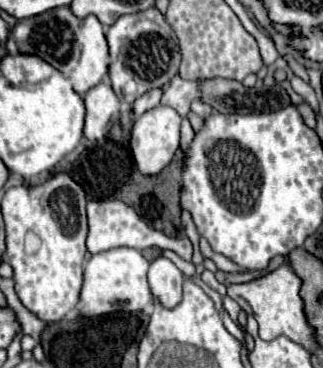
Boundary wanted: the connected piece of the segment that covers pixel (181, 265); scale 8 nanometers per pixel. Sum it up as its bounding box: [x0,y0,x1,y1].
[163,250,195,276]

